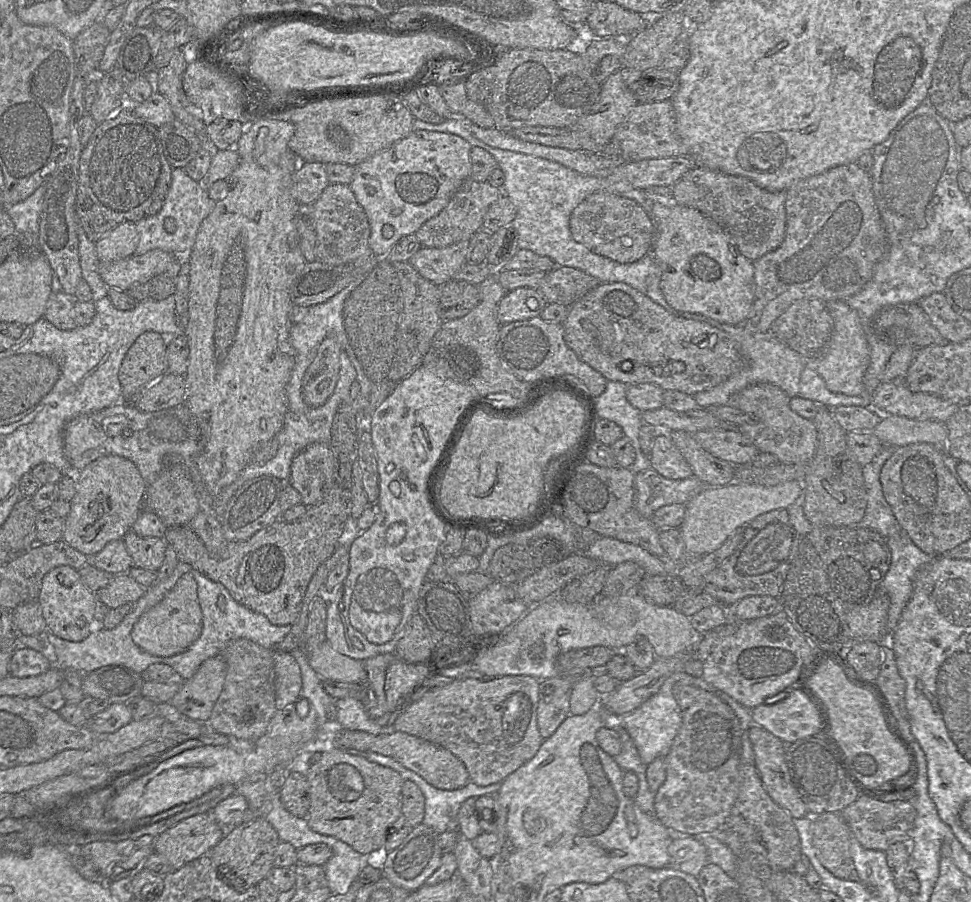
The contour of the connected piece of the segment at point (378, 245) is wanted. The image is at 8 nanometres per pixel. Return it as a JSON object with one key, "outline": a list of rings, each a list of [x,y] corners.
{"outline":[[[413,130],[390,148],[354,166],[349,185],[368,218],[371,230],[368,244],[375,256],[385,257],[402,237],[415,234],[425,222],[445,208],[454,193],[470,178],[471,148],[467,141],[454,134]]]}

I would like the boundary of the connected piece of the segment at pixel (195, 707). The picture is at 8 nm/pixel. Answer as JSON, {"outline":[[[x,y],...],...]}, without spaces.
{"outline":[[[221,655],[205,660],[196,673],[183,682],[179,691],[171,699],[170,703],[185,716],[206,723],[211,716],[213,707],[223,689],[226,677],[226,664]]]}

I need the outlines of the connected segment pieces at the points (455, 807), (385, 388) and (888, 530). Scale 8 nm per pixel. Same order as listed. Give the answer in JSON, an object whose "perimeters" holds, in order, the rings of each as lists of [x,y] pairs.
{"perimeters":[[[[342,750],[350,755],[360,756],[367,759],[370,762],[377,763],[384,767],[391,768],[398,772],[404,780],[409,780],[414,782],[422,791],[425,798],[425,814],[422,824],[432,828],[438,834],[448,831],[450,829],[456,828],[456,818],[458,811],[462,803],[470,797],[477,798],[483,795],[495,795],[501,787],[501,782],[497,782],[488,786],[478,786],[472,782],[468,783],[462,788],[456,790],[442,790],[437,789],[427,783],[421,776],[405,768],[402,764],[394,760],[393,758],[374,753],[374,752],[364,752],[359,750]]],[[[349,349],[347,353],[356,371],[356,381],[361,386],[359,396],[352,400],[351,406],[355,406],[356,420],[359,432],[370,431],[372,416],[381,403],[393,392],[396,385],[388,378],[381,382],[372,382],[366,375],[355,353]]],[[[884,446],[876,458],[863,467],[863,477],[867,491],[867,507],[863,519],[848,526],[852,529],[872,528],[884,538],[901,531],[892,509],[887,503],[880,482],[883,466],[894,453],[895,448]]]]}

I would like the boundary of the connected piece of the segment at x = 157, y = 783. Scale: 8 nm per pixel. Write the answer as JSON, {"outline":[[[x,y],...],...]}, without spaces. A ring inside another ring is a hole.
{"outline":[[[298,648],[291,651],[290,654],[295,658],[301,670],[302,687],[299,698],[305,698],[309,701],[308,714],[304,718],[300,718],[295,706],[290,704],[283,710],[277,710],[266,732],[254,742],[233,740],[233,745],[202,746],[186,750],[162,762],[148,774],[129,781],[121,792],[109,800],[106,806],[105,816],[122,821],[153,816],[179,804],[188,803],[197,799],[214,788],[223,787],[225,785],[238,785],[247,778],[254,777],[255,775],[268,775],[280,766],[286,766],[287,773],[294,763],[298,763],[298,753],[307,747],[312,747],[312,742],[318,728],[326,721],[335,719],[336,704],[336,699],[332,698],[323,687],[324,679],[310,666],[307,653],[302,648]]]}

